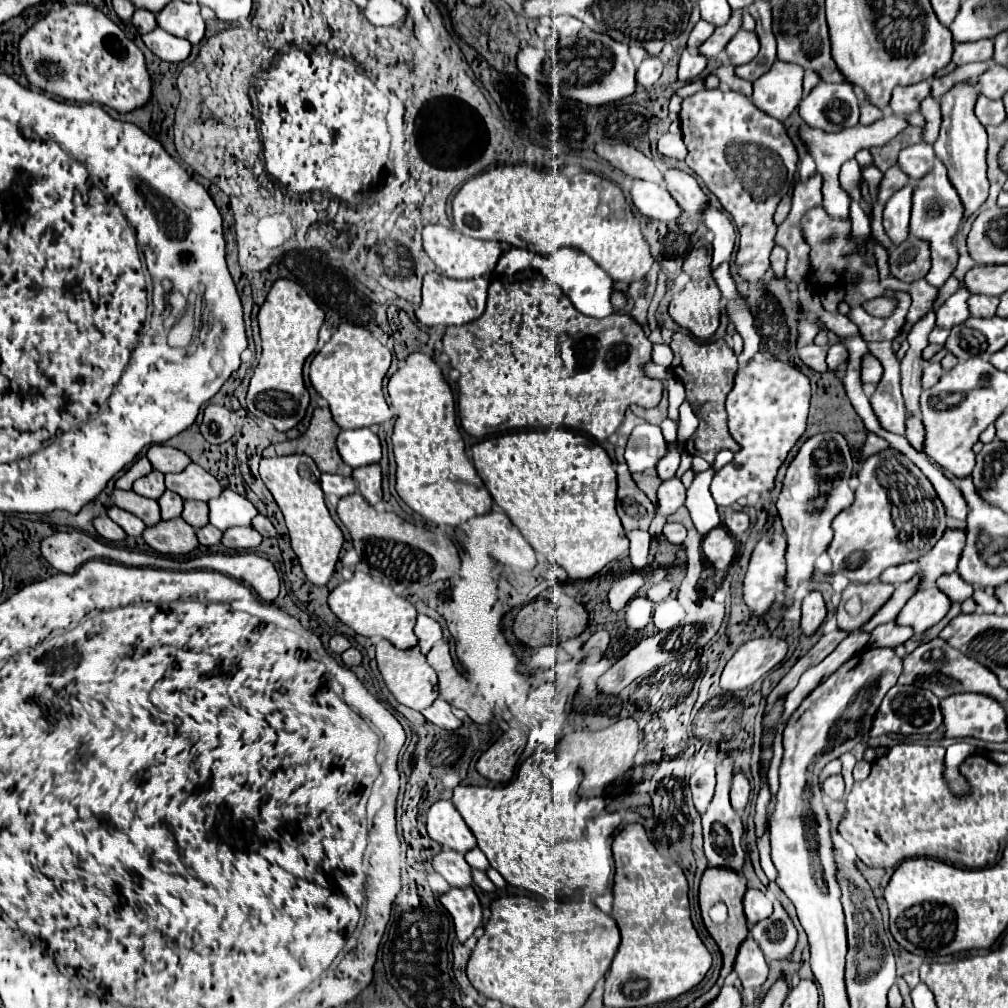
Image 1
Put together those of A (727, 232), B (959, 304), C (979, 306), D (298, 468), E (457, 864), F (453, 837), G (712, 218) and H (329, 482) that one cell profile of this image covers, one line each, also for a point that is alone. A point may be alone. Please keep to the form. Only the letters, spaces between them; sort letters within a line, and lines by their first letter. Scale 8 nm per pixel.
A G
B
C
D
E
F
H

